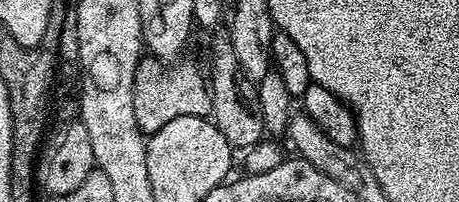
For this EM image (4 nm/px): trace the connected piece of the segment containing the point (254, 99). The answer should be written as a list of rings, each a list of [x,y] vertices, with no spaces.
[[[227,34],[218,36],[212,43],[212,77],[210,73],[212,109],[210,118],[233,149],[240,149],[240,147],[249,149],[265,138],[262,105],[256,88],[257,84],[240,72],[240,66],[234,57],[231,38]]]

